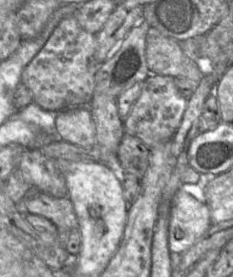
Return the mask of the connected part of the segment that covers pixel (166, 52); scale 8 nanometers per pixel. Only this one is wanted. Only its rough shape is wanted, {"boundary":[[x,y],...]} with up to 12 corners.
{"boundary":[[149,26],[145,57],[149,74],[205,76],[178,40]]}

